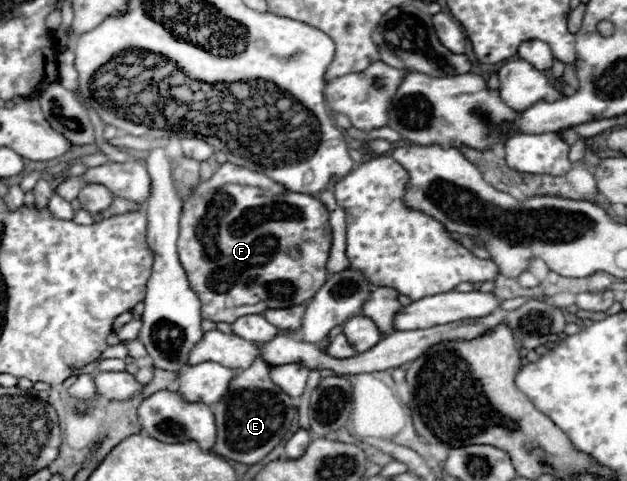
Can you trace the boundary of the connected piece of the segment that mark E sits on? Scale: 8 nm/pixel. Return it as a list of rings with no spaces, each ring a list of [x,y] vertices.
[[[256,358],[250,368],[240,370],[232,378],[232,384],[228,386],[228,394],[212,406],[218,426],[218,438],[212,450],[218,456],[242,464],[256,464],[276,444],[282,442],[284,434],[288,434],[296,408],[292,398],[270,380],[268,370],[270,364],[266,364],[262,358]]]

